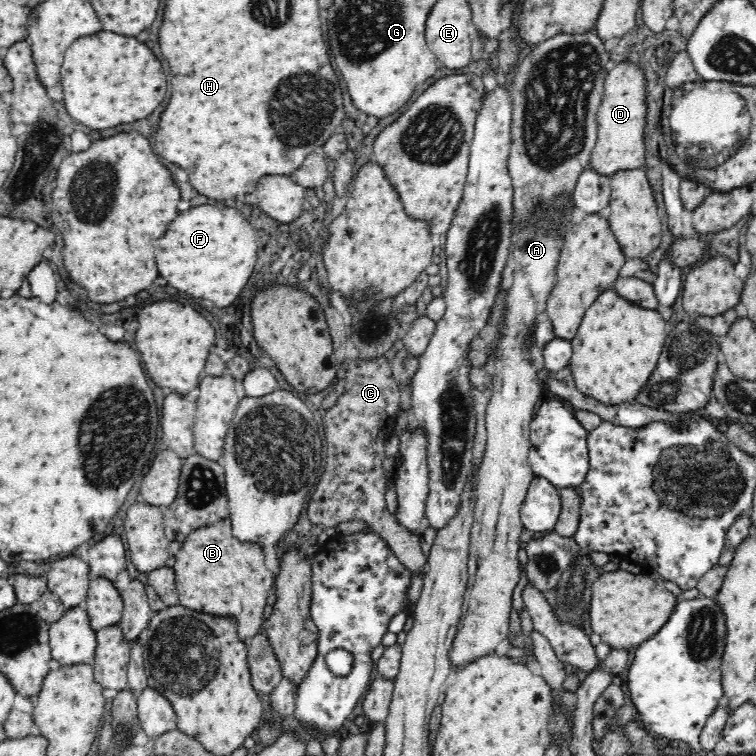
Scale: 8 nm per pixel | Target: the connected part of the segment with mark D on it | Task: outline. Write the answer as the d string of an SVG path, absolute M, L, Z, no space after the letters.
M622 62L606 74L604 94L598 108L597 142L590 158L592 170L608 177L621 170L643 168L646 96L645 75L636 64Z

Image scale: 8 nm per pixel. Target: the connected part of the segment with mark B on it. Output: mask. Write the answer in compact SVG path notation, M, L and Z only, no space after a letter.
M229 517L220 520L217 524L198 528L190 533L182 542L180 551L176 554L175 585L178 591L179 604L183 607L202 612L208 615L233 617L238 626L238 634L242 642L248 642L252 636L262 631L264 608L266 600L272 592L275 578L266 567L263 548L258 544L241 542L231 530Z

